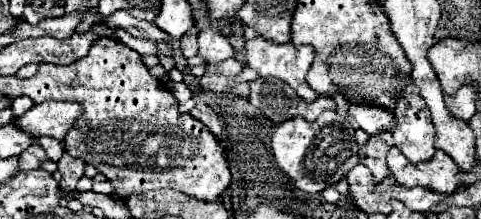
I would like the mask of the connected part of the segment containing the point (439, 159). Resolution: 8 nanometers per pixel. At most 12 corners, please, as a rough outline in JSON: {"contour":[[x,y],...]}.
{"contour":[[400,148],[388,156],[398,184],[452,194],[458,168],[446,152],[410,164]]}

